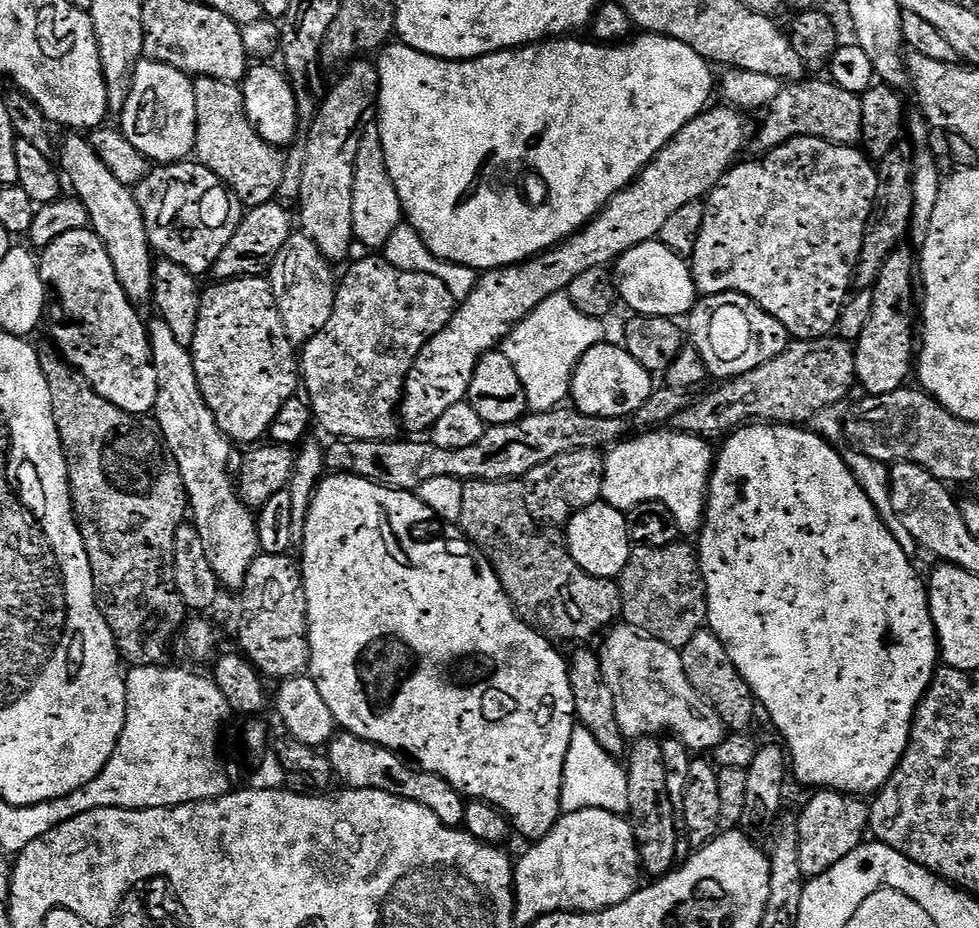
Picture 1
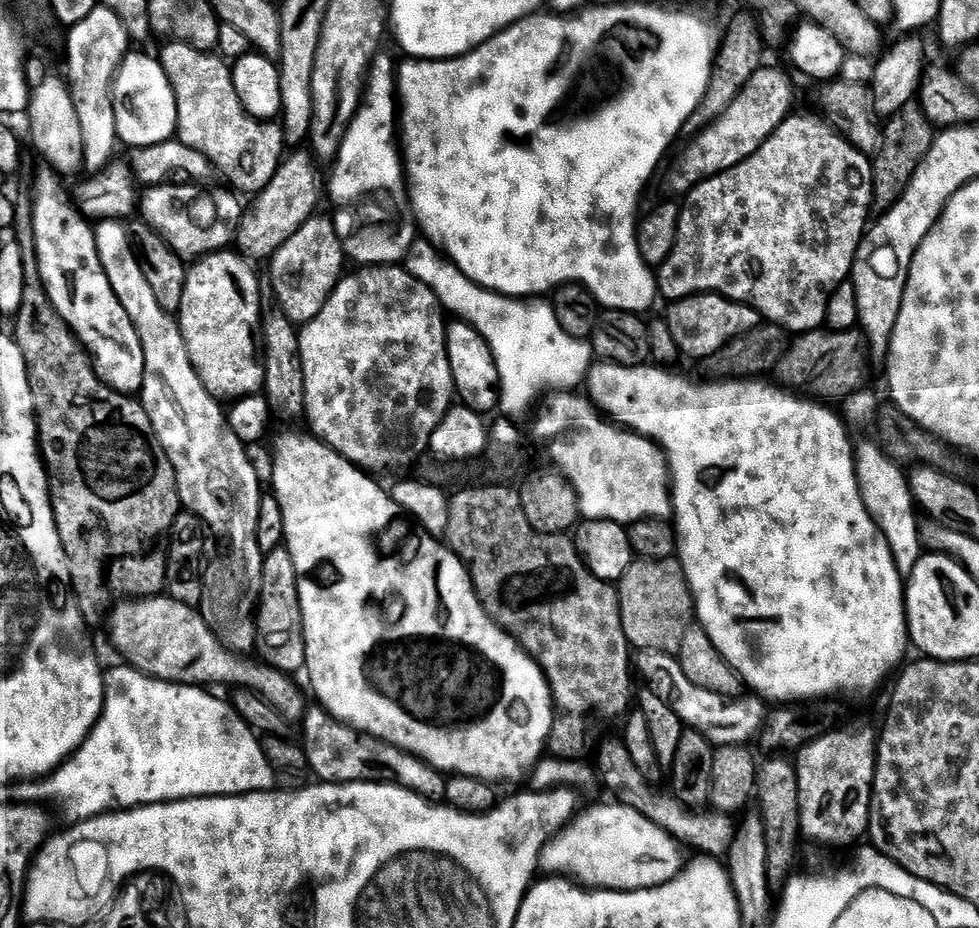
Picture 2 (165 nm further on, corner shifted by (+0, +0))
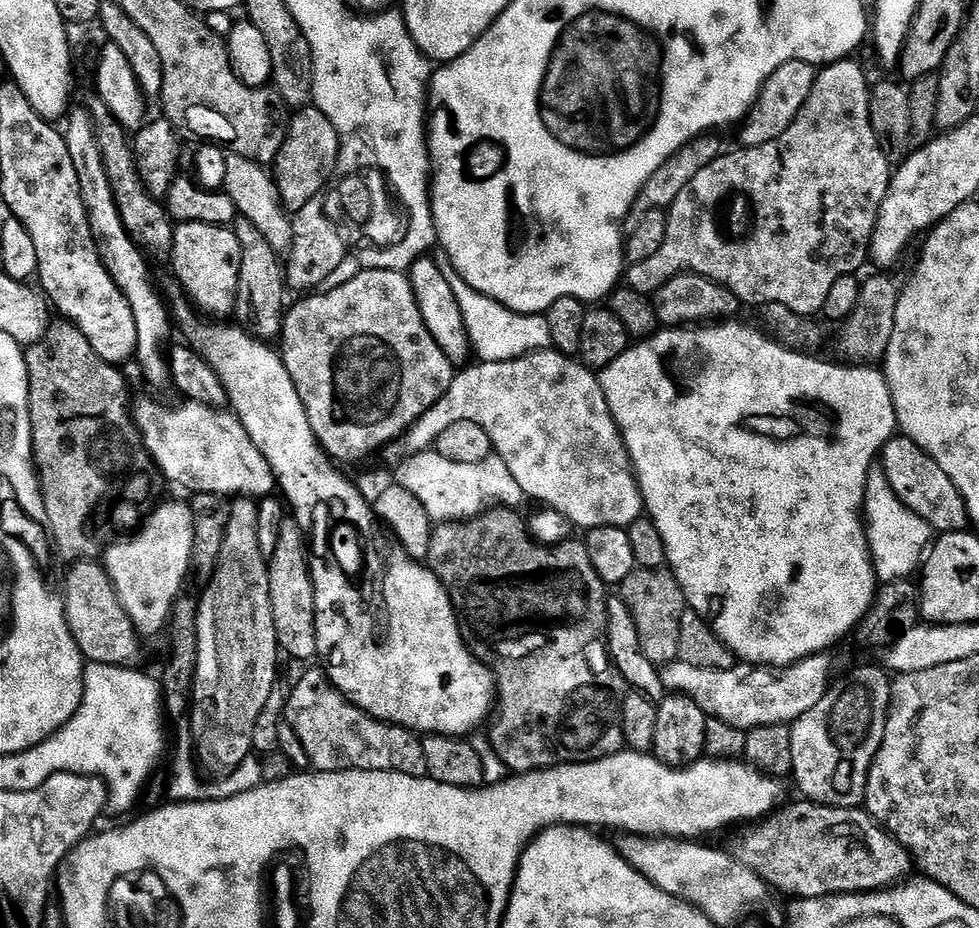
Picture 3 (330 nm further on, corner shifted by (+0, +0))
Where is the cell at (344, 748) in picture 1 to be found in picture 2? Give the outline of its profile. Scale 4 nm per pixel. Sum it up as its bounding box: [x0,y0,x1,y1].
[302,706,448,802]

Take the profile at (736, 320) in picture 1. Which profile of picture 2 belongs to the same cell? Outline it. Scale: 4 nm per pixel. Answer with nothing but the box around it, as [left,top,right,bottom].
[666,294,762,357]

